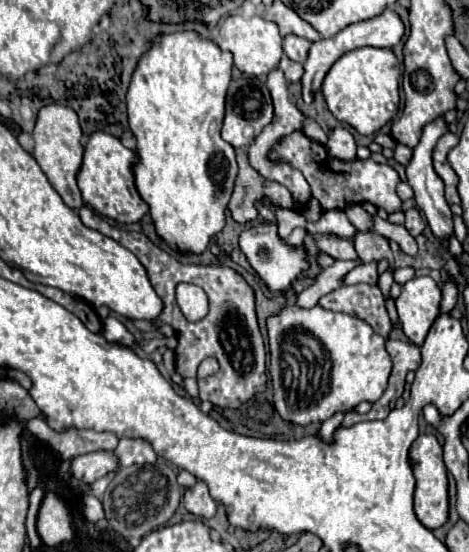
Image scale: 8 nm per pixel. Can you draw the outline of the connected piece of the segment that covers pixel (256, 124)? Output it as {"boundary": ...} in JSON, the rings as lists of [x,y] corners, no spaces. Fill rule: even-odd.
{"boundary":[[[239,78],[239,80],[233,80],[229,84],[229,90],[227,90],[227,112],[225,112],[225,122],[223,122],[223,130],[221,130],[221,136],[233,146],[233,148],[247,148],[253,138],[271,122],[273,118],[273,106],[271,106],[271,96],[269,96],[269,90],[267,86],[257,80],[257,78]],[[247,130],[253,130],[253,136],[247,136]]]}

